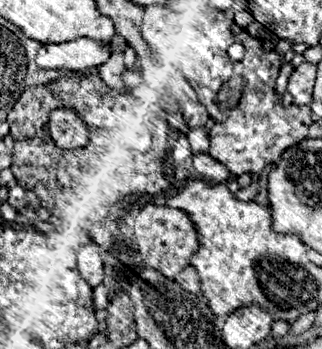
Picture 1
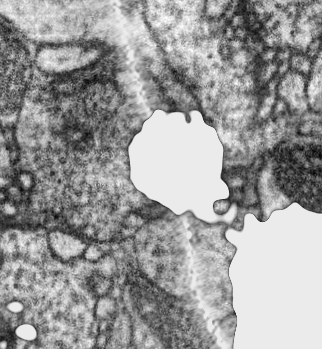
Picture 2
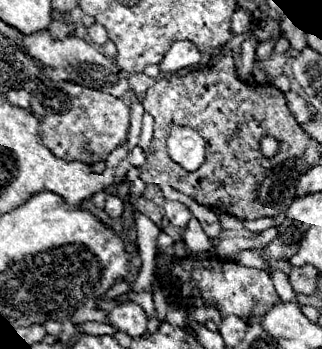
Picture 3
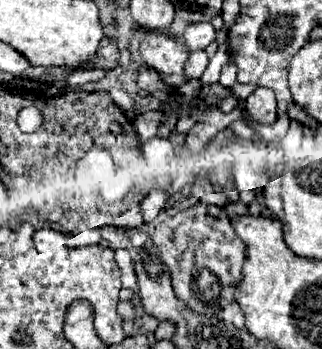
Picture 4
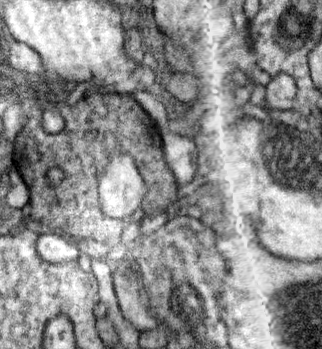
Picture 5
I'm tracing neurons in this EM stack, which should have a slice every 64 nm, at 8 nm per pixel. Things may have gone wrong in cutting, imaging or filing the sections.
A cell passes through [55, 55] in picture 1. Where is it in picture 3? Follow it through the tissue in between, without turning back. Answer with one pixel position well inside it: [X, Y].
[321, 178]

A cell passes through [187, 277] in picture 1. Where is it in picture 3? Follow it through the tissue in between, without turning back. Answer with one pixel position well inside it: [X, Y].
[20, 98]

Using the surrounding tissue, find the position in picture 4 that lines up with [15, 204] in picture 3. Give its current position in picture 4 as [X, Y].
[321, 256]

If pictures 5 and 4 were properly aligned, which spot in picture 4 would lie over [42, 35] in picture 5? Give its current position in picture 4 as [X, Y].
[19, 34]

